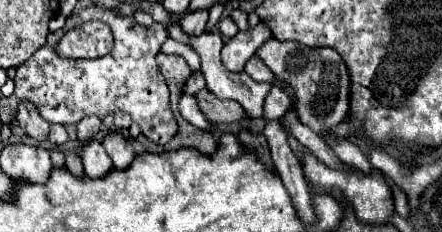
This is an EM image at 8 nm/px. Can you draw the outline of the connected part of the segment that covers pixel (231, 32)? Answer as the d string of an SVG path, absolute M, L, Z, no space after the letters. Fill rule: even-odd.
M222 17L220 23L218 23L218 29L220 29L220 35L226 37L226 39L230 39L230 37L234 37L238 33L238 27L230 17Z

